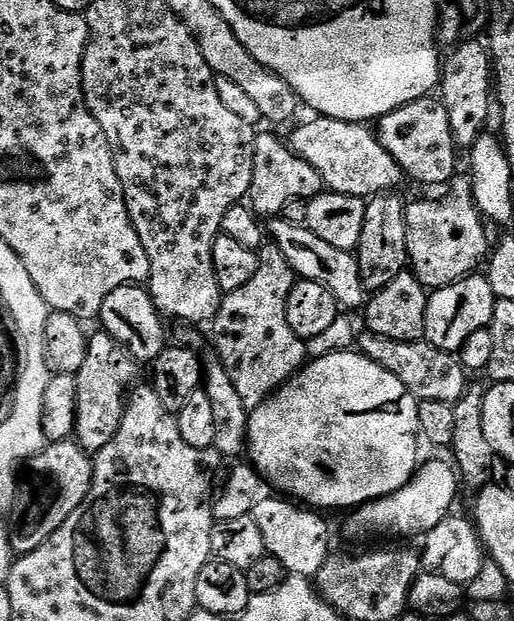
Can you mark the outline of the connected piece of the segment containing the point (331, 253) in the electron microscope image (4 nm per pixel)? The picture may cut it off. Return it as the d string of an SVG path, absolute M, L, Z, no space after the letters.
M274 218L269 221L268 236L274 239L274 248L284 250L284 258L290 263L289 271L299 272L297 275L304 280L312 280L323 284L339 302L343 309L361 309L368 299L366 287L362 285L360 278L360 266L358 257L354 252L336 250L336 246L324 242L324 238L316 238L312 230L308 230L305 224L293 224L285 218Z

